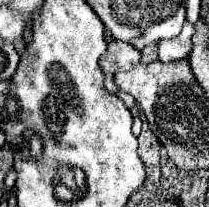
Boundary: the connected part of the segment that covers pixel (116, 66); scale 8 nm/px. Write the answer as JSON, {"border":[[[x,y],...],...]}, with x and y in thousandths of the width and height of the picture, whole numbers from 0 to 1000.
{"border":[[[531,198],[493,275],[474,285],[474,324],[493,333],[493,353],[560,353],[560,343],[608,343],[646,324],[665,285],[675,285],[675,246],[656,246],[617,208]]]}

